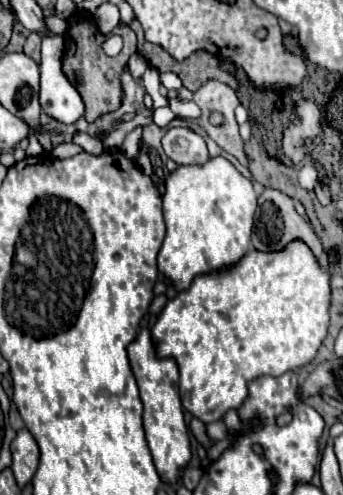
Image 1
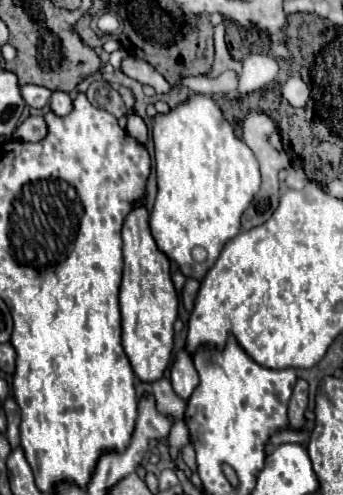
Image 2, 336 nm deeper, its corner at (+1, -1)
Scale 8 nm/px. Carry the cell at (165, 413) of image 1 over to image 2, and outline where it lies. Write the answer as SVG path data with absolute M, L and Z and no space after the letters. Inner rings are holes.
M139 202L133 206L133 210L127 214L123 222L123 258L125 258L125 268L123 268L123 282L121 282L121 294L119 294L119 304L121 304L121 318L123 318L123 348L131 360L133 372L137 378L145 382L155 382L163 376L171 352L173 352L173 322L177 318L177 292L171 282L171 264L165 252L157 248L157 242L149 230L149 212L145 208L145 202Z

